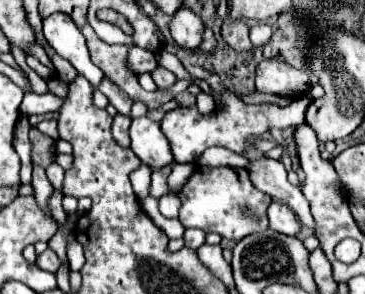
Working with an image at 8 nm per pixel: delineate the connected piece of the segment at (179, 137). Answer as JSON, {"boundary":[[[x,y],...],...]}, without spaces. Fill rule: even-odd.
{"boundary":[[[223,94],[221,108],[217,108],[209,116],[201,116],[197,108],[185,108],[185,106],[179,106],[179,108],[167,112],[161,122],[161,130],[171,144],[175,162],[181,162],[181,164],[183,162],[197,162],[197,158],[211,146],[223,146],[223,148],[229,148],[237,154],[243,154],[249,148],[253,138],[263,136],[273,126],[282,124],[282,129],[285,129],[305,122],[305,114],[310,103],[311,99],[304,96],[284,108],[267,104],[255,106],[255,104],[243,102],[241,98],[237,98],[233,94]]]}

